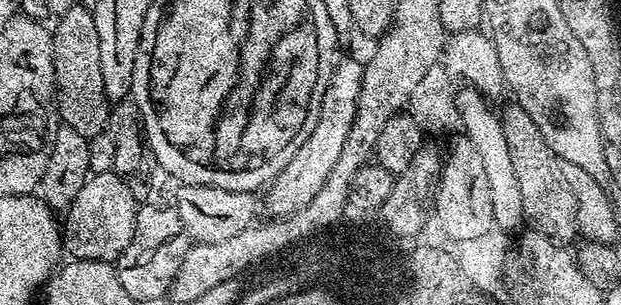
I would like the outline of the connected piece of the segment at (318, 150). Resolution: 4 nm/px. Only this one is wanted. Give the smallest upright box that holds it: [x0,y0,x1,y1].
[262,58,363,220]

